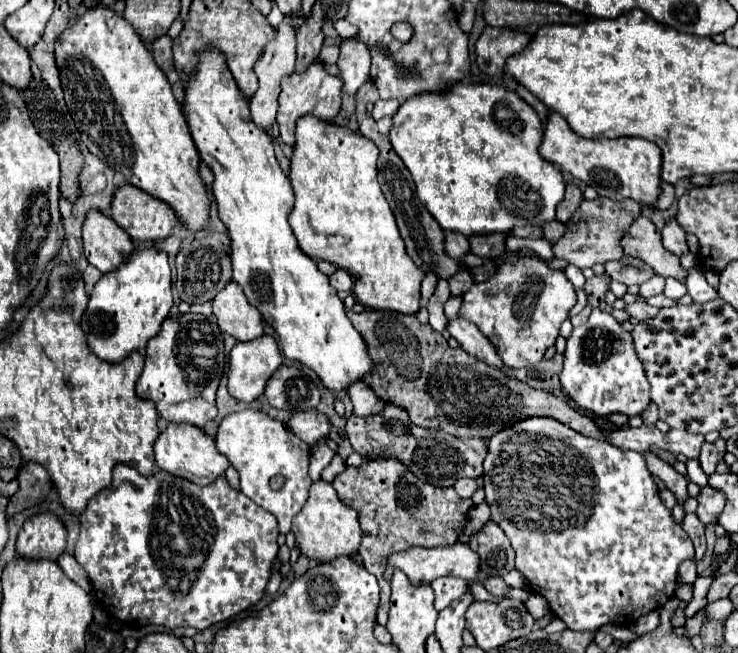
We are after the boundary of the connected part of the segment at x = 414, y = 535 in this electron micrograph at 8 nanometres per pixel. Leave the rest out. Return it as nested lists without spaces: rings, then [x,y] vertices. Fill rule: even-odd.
[[[392,458],[366,460],[358,468],[346,466],[344,472],[334,478],[332,486],[336,488],[340,500],[358,512],[358,522],[364,532],[358,556],[362,558],[364,568],[378,578],[380,606],[376,612],[376,622],[384,626],[390,608],[390,584],[384,578],[384,570],[388,566],[390,554],[410,546],[434,548],[454,544],[458,540],[458,532],[468,520],[468,510],[474,504],[472,500],[458,498],[452,488],[436,488],[418,480],[412,472],[404,470],[398,460]]]

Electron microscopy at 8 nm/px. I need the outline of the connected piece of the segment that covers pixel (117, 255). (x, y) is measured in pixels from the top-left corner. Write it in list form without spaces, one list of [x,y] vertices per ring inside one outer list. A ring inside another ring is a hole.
[[[98,210],[88,212],[82,240],[88,262],[102,270],[102,274],[120,268],[122,260],[134,252],[132,238],[112,218]]]

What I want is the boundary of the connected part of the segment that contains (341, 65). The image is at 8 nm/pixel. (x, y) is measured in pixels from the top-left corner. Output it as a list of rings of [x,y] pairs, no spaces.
[[[344,40],[338,58],[338,78],[344,82],[344,94],[356,94],[358,88],[368,80],[370,74],[370,54],[362,42]]]

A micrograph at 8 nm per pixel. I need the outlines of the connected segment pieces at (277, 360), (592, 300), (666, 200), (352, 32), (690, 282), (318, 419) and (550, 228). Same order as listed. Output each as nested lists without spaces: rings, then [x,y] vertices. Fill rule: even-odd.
[[[260,336],[246,344],[238,342],[230,352],[228,392],[242,402],[256,400],[282,362],[282,354],[272,336]]]
[[[594,276],[590,280],[586,280],[584,284],[584,292],[588,294],[588,304],[592,308],[598,308],[600,302],[604,302],[604,294],[610,286],[610,278],[608,276]]]
[[[662,182],[662,196],[658,198],[658,204],[656,204],[656,208],[670,208],[670,204],[674,202],[674,186],[672,184],[666,184],[666,182]]]
[[[344,18],[336,20],[336,22],[334,22],[334,28],[336,28],[336,32],[338,32],[342,38],[354,38],[354,36],[356,36],[356,28],[352,28],[352,24],[346,22]]]
[[[696,268],[688,270],[688,276],[686,276],[684,284],[686,284],[688,294],[692,296],[692,300],[698,302],[698,304],[702,304],[702,302],[710,302],[710,300],[714,300],[714,298],[718,296],[718,292],[706,282],[702,270],[696,270]]]
[[[318,410],[292,414],[290,420],[288,420],[288,426],[300,440],[308,442],[308,446],[312,446],[320,438],[324,438],[328,434],[328,430],[330,430],[328,418]]]
[[[548,222],[548,224],[544,224],[544,236],[554,244],[558,238],[562,238],[562,234],[564,234],[564,224],[560,224],[560,222]]]

